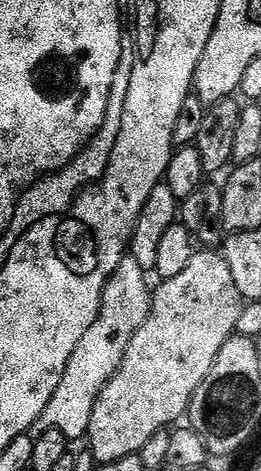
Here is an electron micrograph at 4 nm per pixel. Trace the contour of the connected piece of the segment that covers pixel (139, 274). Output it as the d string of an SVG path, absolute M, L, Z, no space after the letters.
M131 253L125 254L124 260L120 262L118 269L114 269L114 273L108 279L108 284L104 286L100 312L94 325L90 325L90 329L86 329L86 337L82 337L82 341L78 341L78 349L74 349L74 353L66 365L66 373L62 373L62 381L58 381L58 389L54 389L54 397L50 397L50 405L46 405L42 417L38 417L38 421L32 426L31 434L33 436L47 431L61 431L69 441L83 440L87 436L90 413L94 413L94 401L98 401L102 389L122 365L122 357L126 353L134 333L138 333L138 329L146 321L148 310L152 307L152 291L150 286L148 287L148 279L150 279L149 272L144 271L142 265L138 265L138 261L134 261Z

